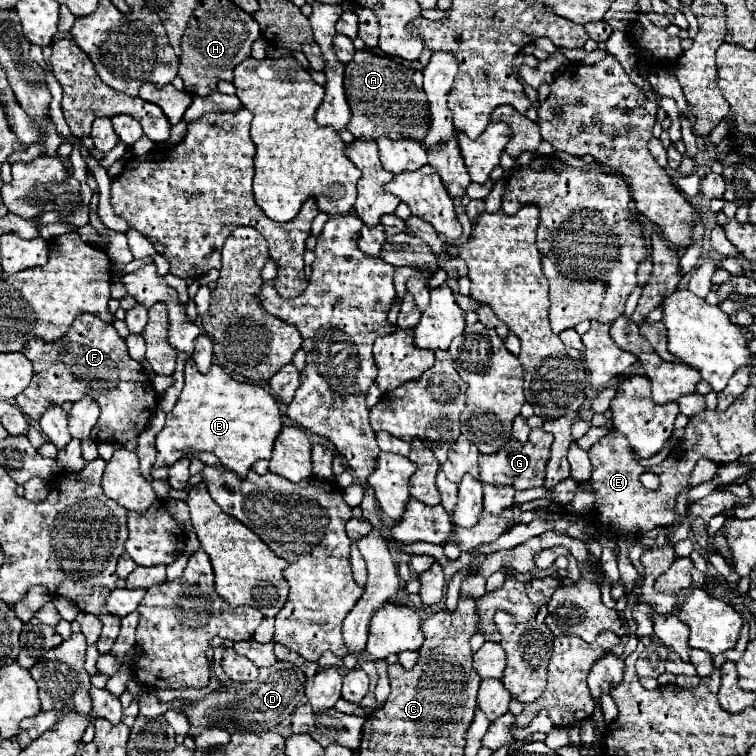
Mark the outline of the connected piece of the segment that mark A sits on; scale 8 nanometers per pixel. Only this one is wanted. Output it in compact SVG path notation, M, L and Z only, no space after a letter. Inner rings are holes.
M357 50L353 60L345 64L345 94L353 112L347 130L355 138L377 140L381 136L393 140L425 140L431 124L427 94L423 92L421 70L407 68L389 56L371 50Z

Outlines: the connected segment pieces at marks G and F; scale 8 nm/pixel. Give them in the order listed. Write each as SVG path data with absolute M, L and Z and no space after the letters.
M543 428L532 429L528 442L519 442L513 438L507 440L507 444L499 452L479 456L479 480L483 484L493 484L493 486L513 486L515 490L543 486L545 464L550 458L553 441L553 435L545 432Z
M81 314L69 328L67 336L55 344L29 340L23 348L23 354L33 362L35 376L29 388L25 388L15 400L19 408L35 422L49 404L91 398L101 408L101 416L95 424L95 440L127 442L139 438L157 410L157 394L153 386L139 384L149 382L143 366L131 360L127 346L119 338L113 324L107 324L93 314Z

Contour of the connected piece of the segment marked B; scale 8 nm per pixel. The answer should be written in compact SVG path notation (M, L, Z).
M187 360L185 362L185 386L183 386L183 392L181 392L175 408L167 414L167 422L165 422L163 430L157 434L158 453L151 471L161 468L161 466L169 468L177 460L181 460L183 456L193 454L193 452L211 452L223 462L225 470L231 470L237 476L247 476L247 472L251 470L251 466L257 460L261 460L261 458L271 460L273 446L275 446L275 440L277 440L281 428L283 428L283 420L281 420L279 404L265 388L261 388L257 384L249 384L249 382L237 382L217 364L213 364L207 374L201 374L197 370L195 362Z

